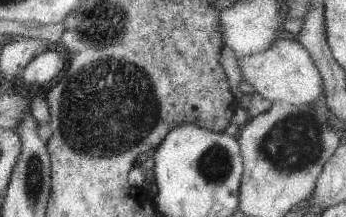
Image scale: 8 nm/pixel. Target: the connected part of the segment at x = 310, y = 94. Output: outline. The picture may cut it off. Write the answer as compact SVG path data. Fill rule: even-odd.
M276 39L266 51L237 58L242 77L249 85L255 88L256 93L269 99L284 104L308 105L319 100L324 100L324 79L314 65L310 53L296 40Z

